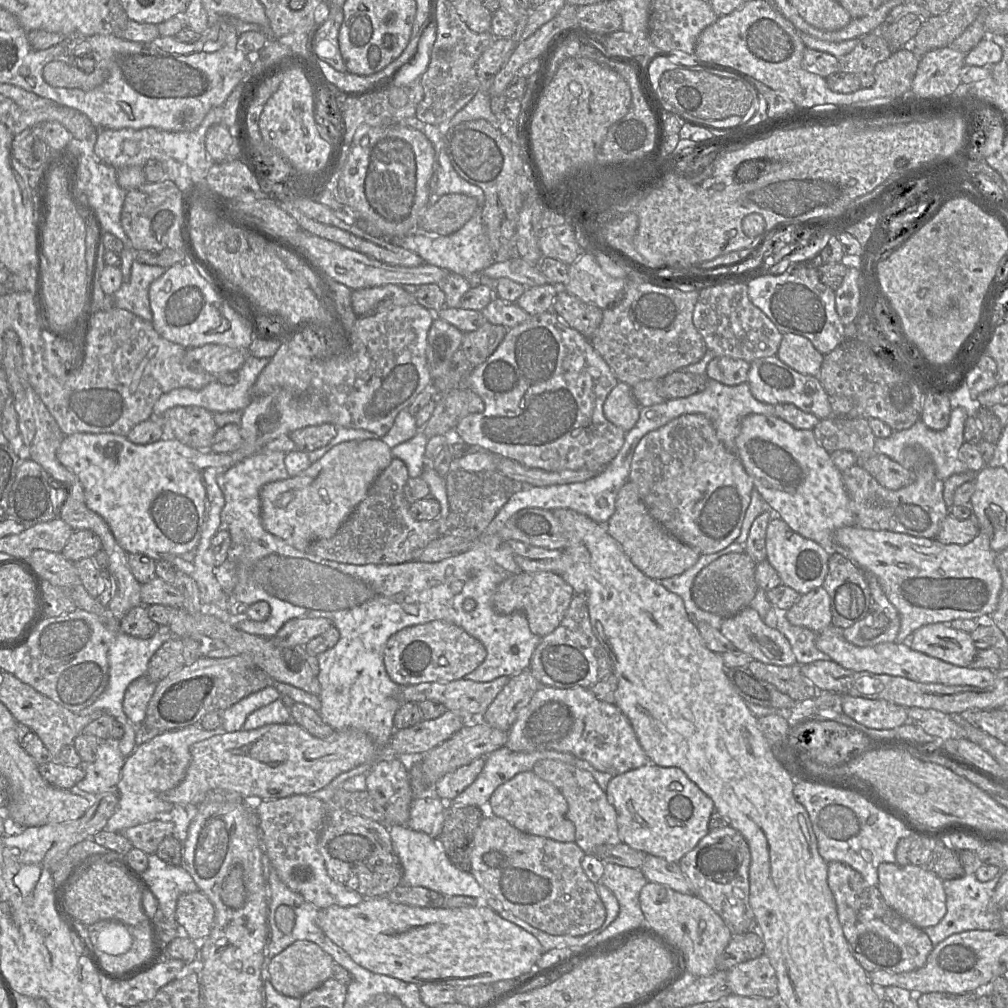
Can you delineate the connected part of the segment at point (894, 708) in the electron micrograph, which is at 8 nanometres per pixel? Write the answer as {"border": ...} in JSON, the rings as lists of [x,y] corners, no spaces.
{"border":[[[842,695],[841,706],[845,715],[871,729],[893,729],[908,722],[908,708],[886,700]]]}

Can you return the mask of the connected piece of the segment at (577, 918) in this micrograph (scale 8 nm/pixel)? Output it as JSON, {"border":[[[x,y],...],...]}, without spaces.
{"border":[[[486,812],[474,833],[471,873],[486,892],[500,900],[506,910],[531,926],[550,935],[585,935],[603,924],[606,910],[596,893],[596,885],[583,871],[581,860],[584,855],[576,842],[558,842],[526,834],[505,819]]]}

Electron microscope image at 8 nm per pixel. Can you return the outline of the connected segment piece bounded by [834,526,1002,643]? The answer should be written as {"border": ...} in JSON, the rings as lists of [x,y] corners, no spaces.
{"border":[[[846,526],[834,532],[834,540],[863,572],[877,578],[888,600],[898,610],[900,629],[896,638],[897,643],[908,643],[911,635],[927,624],[949,624],[955,619],[988,620],[997,608],[1002,577],[995,565],[997,553],[991,549],[990,539],[984,532],[979,532],[969,543],[958,545],[942,544],[935,538]]]}

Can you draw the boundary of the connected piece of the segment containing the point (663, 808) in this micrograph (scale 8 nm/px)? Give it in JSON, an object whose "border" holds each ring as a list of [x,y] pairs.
{"border":[[[650,761],[637,769],[613,776],[606,788],[608,802],[617,814],[620,843],[668,862],[678,862],[709,832],[708,823],[714,803],[680,768],[660,767]]]}

